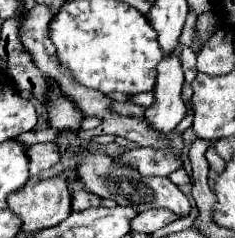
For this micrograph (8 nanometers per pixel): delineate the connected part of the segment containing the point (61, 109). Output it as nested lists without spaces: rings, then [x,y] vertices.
[[[49,79],[49,89],[45,93],[43,109],[49,127],[57,131],[71,131],[75,135],[79,133],[85,115],[81,115],[81,111],[77,111],[77,107],[73,107],[73,103],[69,103],[69,99],[61,95],[61,91],[57,91],[57,83],[53,83],[53,79]]]

